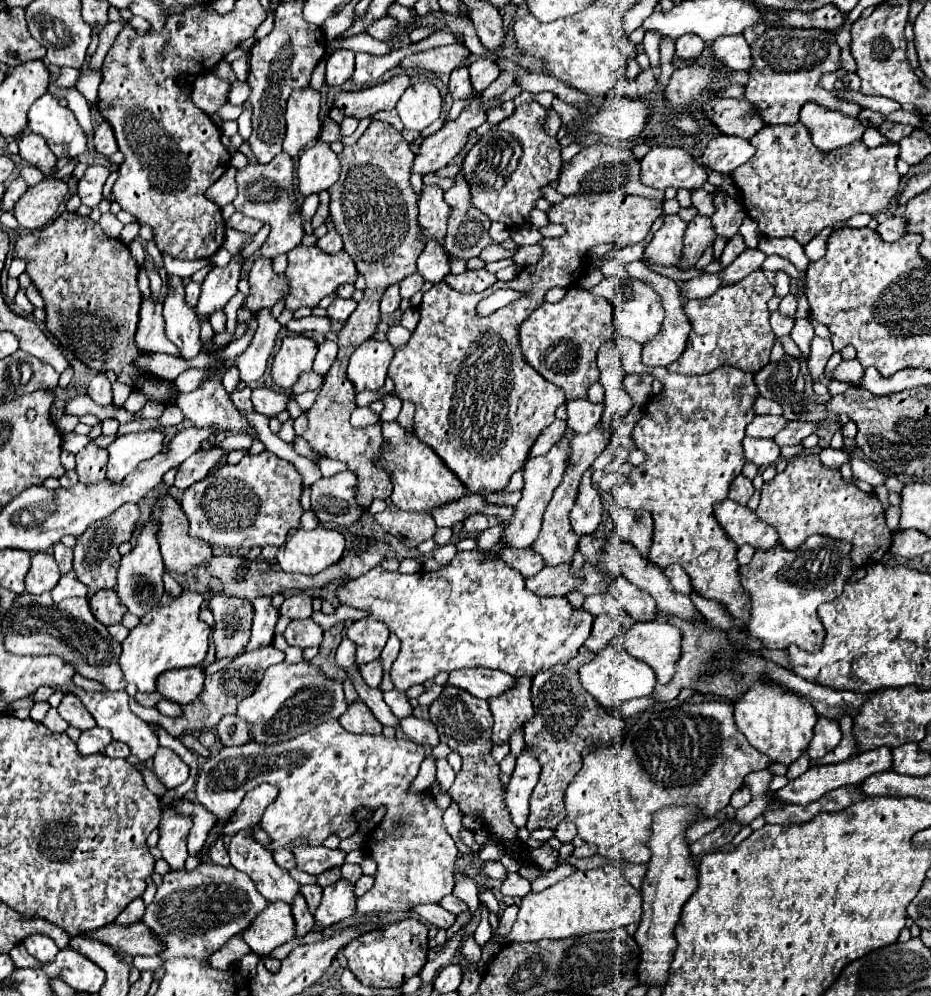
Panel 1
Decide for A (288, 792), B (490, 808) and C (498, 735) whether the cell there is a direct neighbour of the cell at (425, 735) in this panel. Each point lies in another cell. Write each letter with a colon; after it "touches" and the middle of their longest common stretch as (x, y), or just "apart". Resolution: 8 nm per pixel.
A: touches (414, 742)
B: touches (435, 728)
C: apart

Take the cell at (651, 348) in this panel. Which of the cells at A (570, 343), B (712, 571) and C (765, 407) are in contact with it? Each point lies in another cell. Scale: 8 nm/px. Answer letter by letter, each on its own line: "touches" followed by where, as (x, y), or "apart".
A: apart
B: touches (648, 364)
C: apart

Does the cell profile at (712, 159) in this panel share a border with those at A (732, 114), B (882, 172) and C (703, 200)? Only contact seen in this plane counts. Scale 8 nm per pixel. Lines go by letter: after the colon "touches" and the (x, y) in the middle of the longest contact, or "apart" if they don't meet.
A: touches (736, 136)
B: touches (746, 160)
C: apart

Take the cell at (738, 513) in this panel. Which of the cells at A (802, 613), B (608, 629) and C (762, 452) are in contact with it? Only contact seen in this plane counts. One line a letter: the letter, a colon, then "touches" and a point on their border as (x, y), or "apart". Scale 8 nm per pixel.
A: touches (768, 548)
B: apart
C: apart

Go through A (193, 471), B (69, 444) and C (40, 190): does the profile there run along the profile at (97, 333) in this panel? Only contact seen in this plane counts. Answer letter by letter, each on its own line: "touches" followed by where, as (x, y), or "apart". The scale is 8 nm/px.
A: apart
B: apart
C: touches (41, 227)

